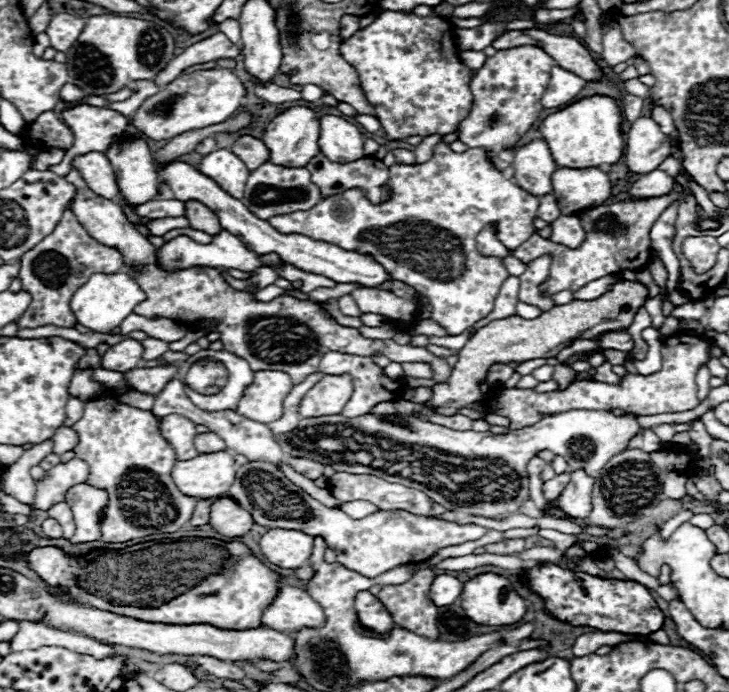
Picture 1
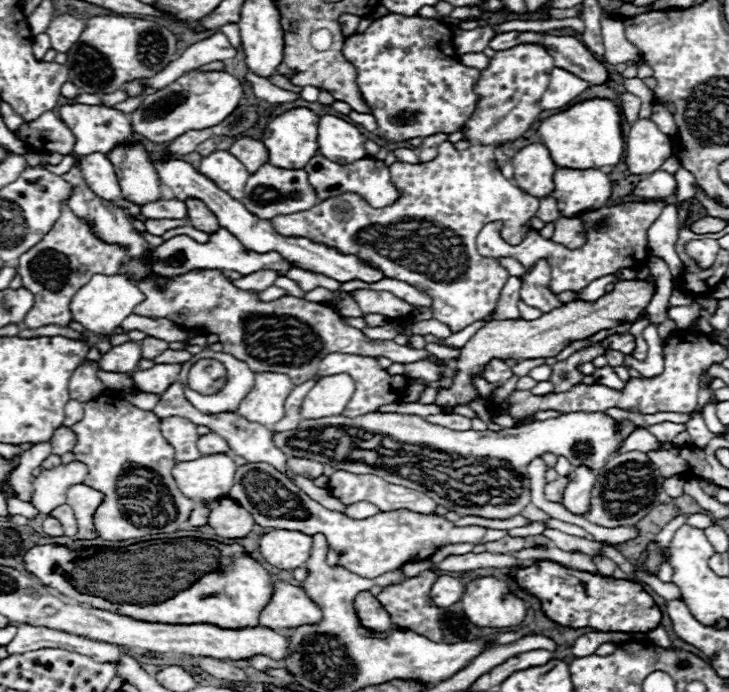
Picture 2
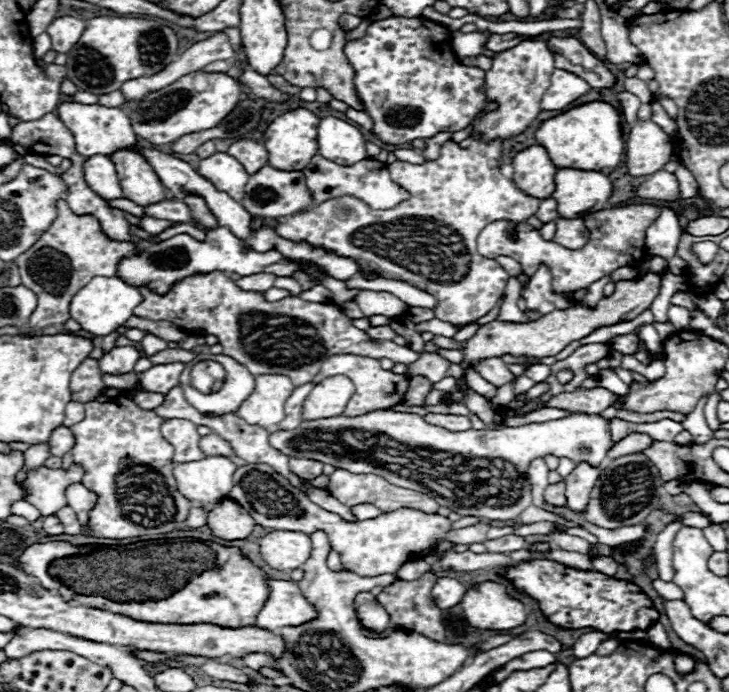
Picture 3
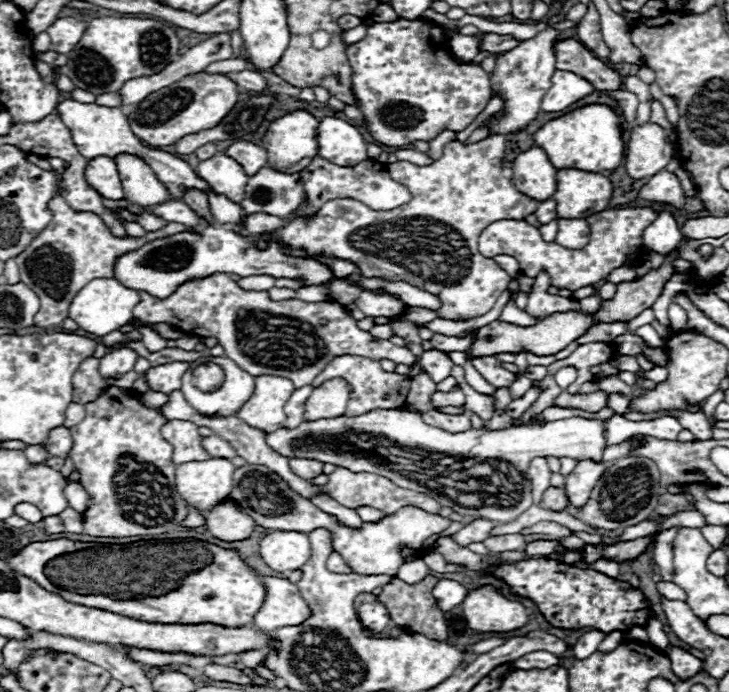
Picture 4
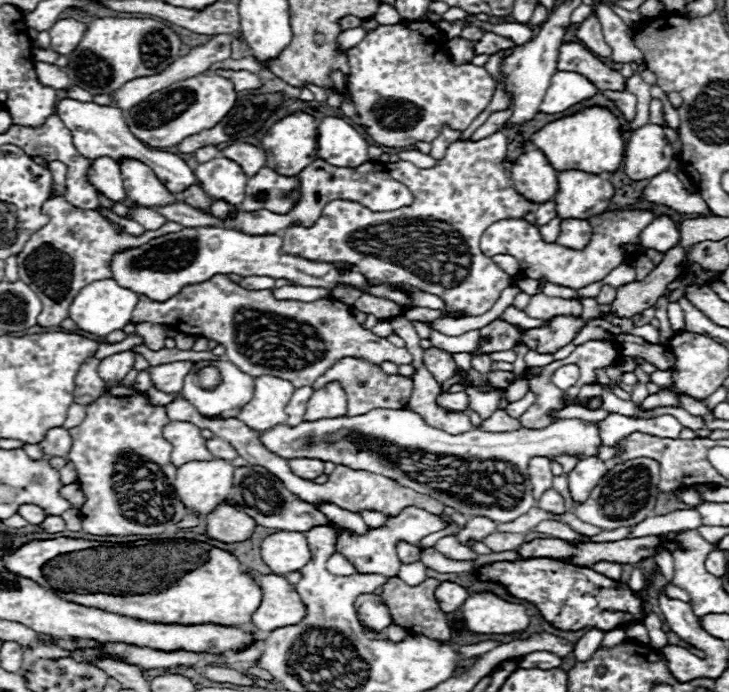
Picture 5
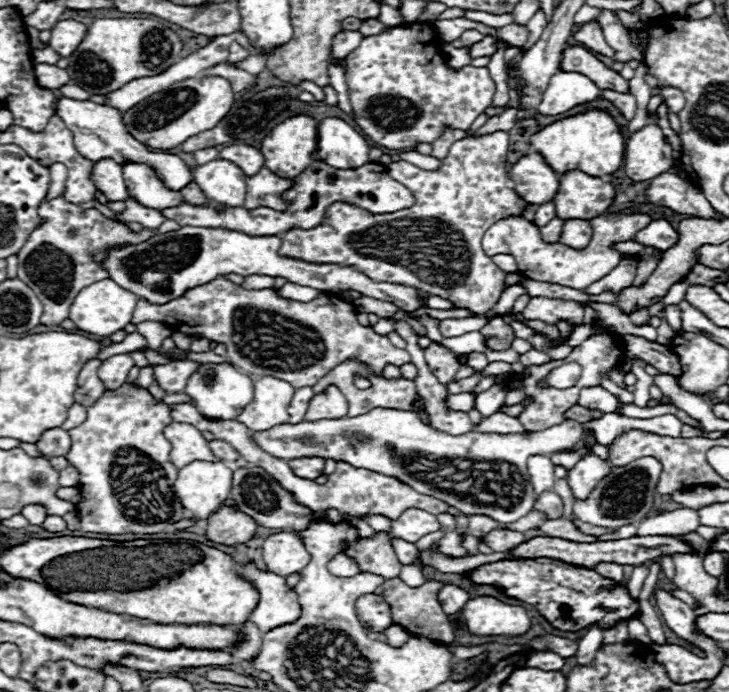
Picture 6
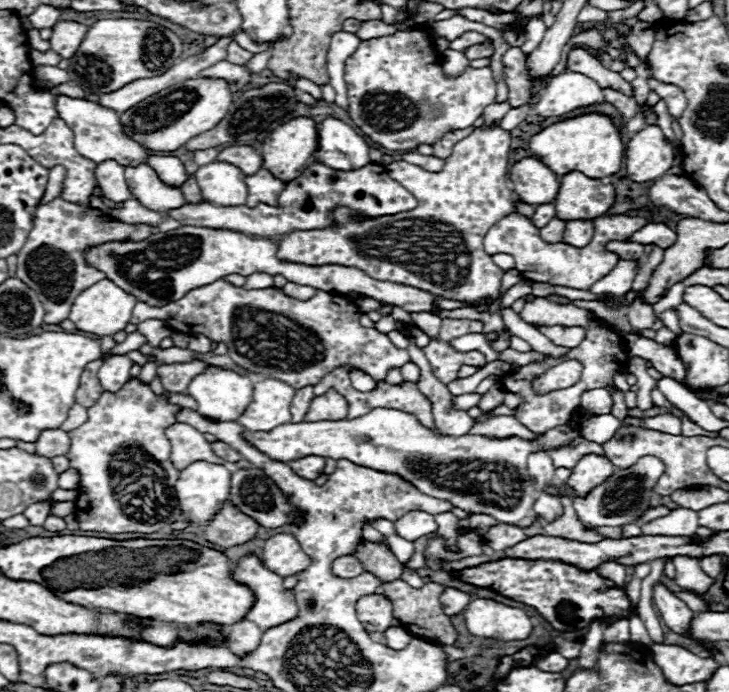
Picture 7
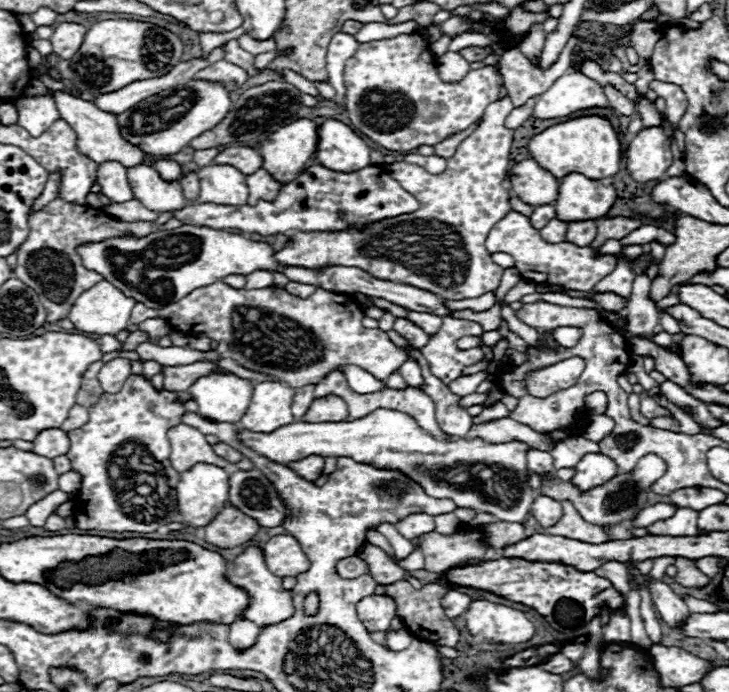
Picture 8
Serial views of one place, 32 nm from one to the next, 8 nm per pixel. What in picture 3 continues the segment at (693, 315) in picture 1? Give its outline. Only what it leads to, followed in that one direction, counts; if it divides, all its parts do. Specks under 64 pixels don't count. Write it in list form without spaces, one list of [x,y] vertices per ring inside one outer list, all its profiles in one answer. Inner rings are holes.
[[[671,305],[668,310],[668,319],[677,331],[687,329],[691,319],[690,311],[684,307]]]

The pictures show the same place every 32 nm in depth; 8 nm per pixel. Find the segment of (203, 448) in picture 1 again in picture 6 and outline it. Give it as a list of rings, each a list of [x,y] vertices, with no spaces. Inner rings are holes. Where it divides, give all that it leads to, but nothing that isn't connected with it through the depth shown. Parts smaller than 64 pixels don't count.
[[[210,440],[208,446],[212,454],[216,454],[220,460],[236,460],[240,456],[228,442],[222,442],[222,440]]]

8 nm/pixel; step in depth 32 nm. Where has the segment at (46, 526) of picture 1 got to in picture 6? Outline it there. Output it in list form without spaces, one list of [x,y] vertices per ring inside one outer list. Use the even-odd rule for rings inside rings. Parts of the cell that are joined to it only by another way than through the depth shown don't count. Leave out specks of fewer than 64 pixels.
[[[46,516],[42,528],[48,532],[62,532],[62,530],[66,530],[66,522],[60,516]]]

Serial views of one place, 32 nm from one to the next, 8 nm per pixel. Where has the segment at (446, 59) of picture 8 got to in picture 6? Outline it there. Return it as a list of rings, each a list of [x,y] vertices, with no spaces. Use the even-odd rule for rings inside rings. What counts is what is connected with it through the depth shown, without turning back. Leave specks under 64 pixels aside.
[[[448,42],[444,46],[444,54],[448,58],[448,66],[452,66],[454,70],[470,64],[470,46],[462,46],[462,48],[456,48],[452,42]]]

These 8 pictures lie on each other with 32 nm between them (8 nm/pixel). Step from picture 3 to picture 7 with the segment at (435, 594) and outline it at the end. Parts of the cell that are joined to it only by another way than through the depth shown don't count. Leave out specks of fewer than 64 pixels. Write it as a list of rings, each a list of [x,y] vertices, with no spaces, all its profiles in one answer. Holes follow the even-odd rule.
[[[444,588],[442,596],[440,596],[440,602],[442,602],[442,610],[448,614],[448,616],[456,616],[460,614],[468,602],[470,602],[470,596],[458,588]]]

